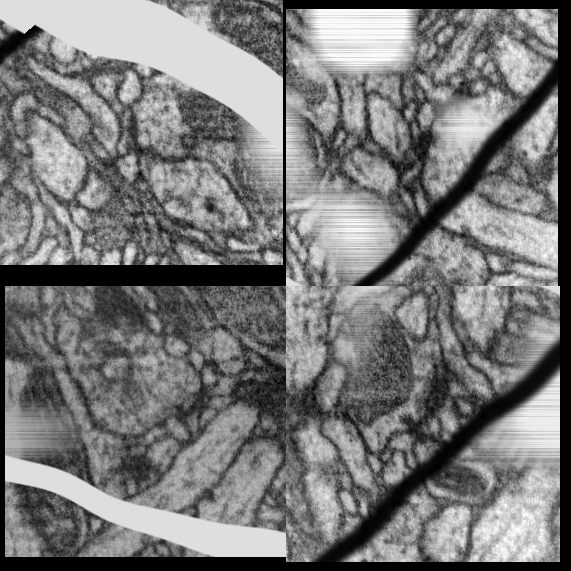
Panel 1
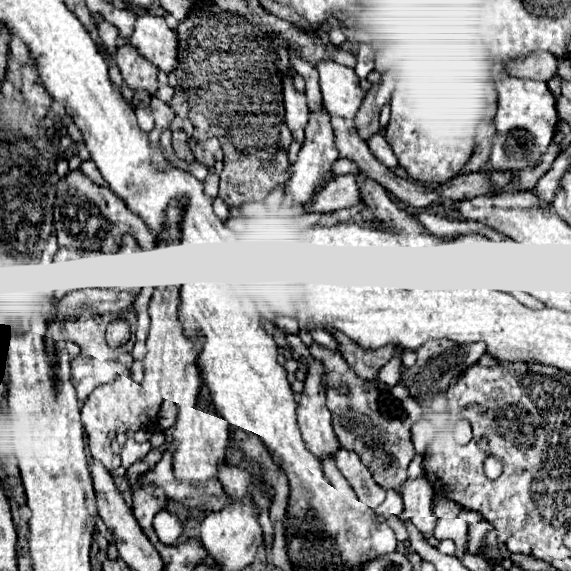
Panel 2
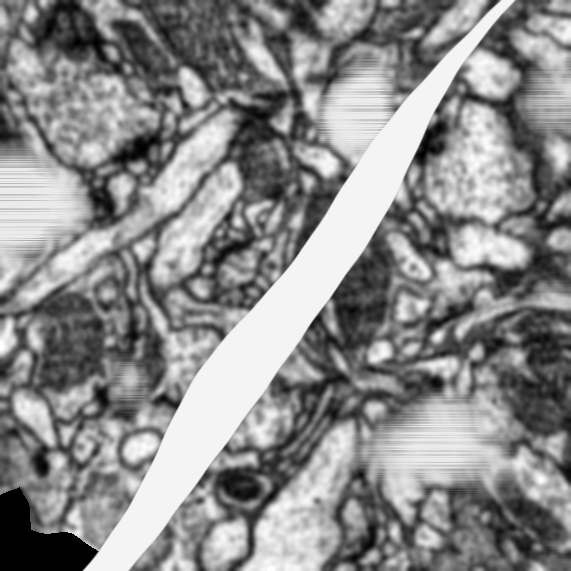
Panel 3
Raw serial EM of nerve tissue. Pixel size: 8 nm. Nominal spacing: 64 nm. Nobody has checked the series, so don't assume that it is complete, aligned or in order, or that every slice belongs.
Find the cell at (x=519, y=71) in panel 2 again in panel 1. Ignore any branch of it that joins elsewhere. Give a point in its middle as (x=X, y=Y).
(x=523, y=72)

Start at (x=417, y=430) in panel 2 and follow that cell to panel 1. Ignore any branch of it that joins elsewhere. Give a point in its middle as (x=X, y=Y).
(x=104, y=84)

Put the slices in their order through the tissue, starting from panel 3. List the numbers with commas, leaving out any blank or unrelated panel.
3, 1, 2

